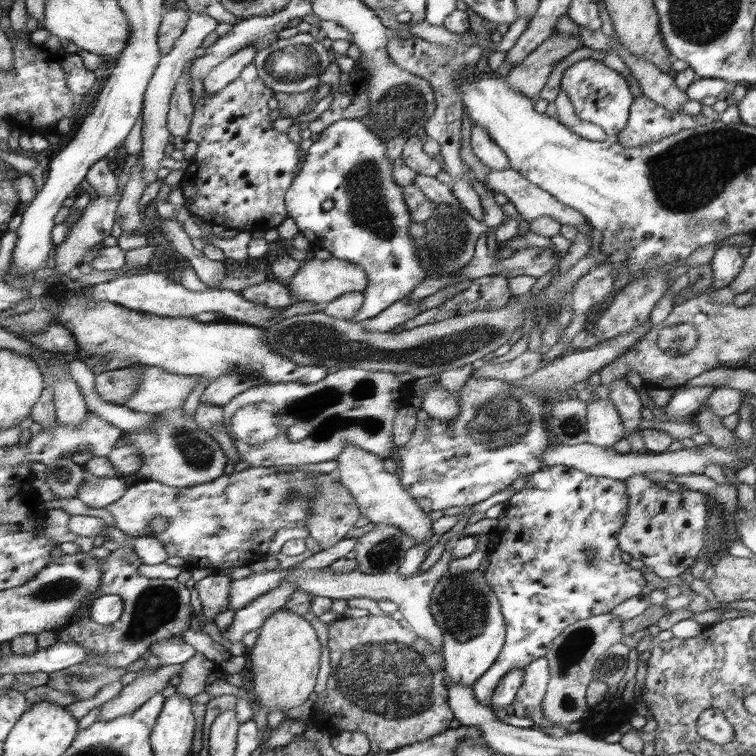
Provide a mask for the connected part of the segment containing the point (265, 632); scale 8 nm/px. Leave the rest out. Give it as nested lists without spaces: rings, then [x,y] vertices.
[[[280,609],[270,615],[258,629],[256,644],[249,650],[252,668],[249,690],[256,707],[264,707],[267,713],[281,712],[299,707],[314,692],[318,676],[320,642],[316,630],[298,613]]]

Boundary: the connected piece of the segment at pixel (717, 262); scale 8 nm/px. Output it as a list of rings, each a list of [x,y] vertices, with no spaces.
[[[734,244],[720,245],[716,250],[710,264],[712,267],[712,286],[714,290],[727,288],[740,273],[744,265],[744,255],[740,254],[740,246]]]

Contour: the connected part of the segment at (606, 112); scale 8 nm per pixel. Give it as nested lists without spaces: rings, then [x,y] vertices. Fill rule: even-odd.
[[[583,59],[563,72],[561,88],[570,98],[578,118],[600,126],[600,128],[604,129],[608,138],[616,139],[627,126],[630,118],[630,104],[635,99],[634,94],[630,92],[628,82],[616,70],[604,66],[602,62]]]

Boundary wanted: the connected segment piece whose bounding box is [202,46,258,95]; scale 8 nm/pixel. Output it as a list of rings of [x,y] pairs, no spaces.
[[[244,47],[230,55],[224,61],[218,63],[216,68],[210,70],[202,79],[204,83],[204,95],[214,95],[234,82],[240,76],[243,68],[254,62],[258,50],[253,47]]]

